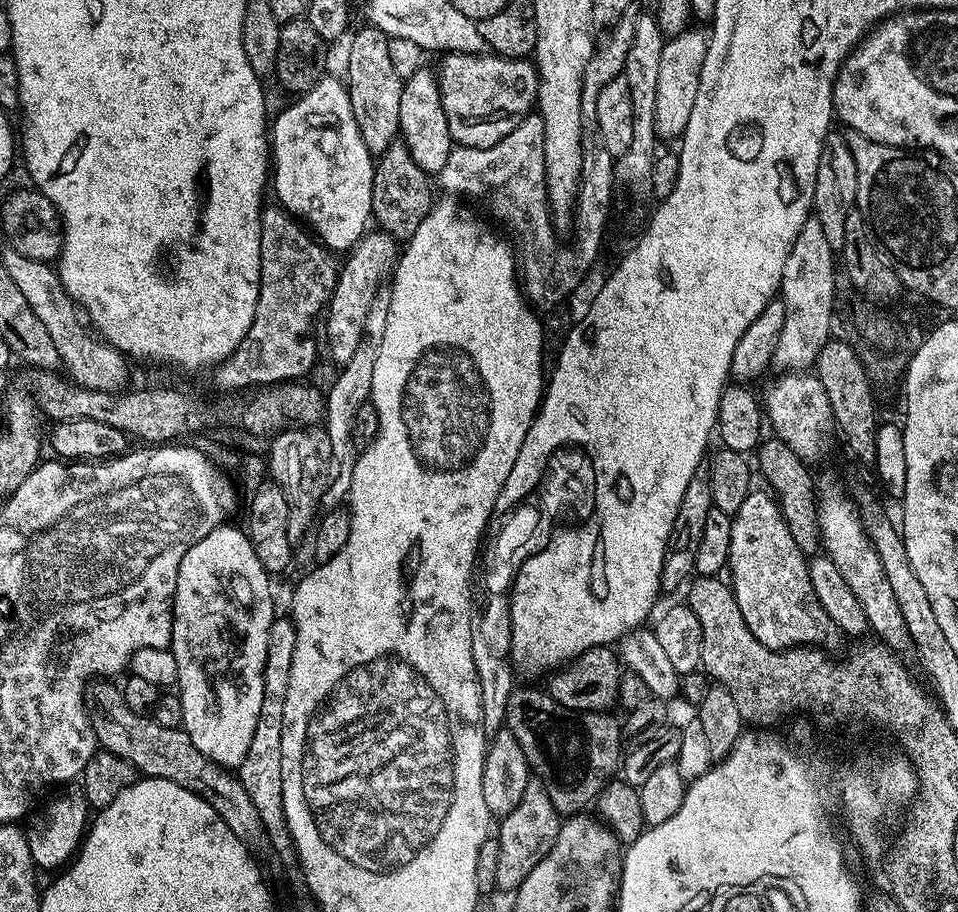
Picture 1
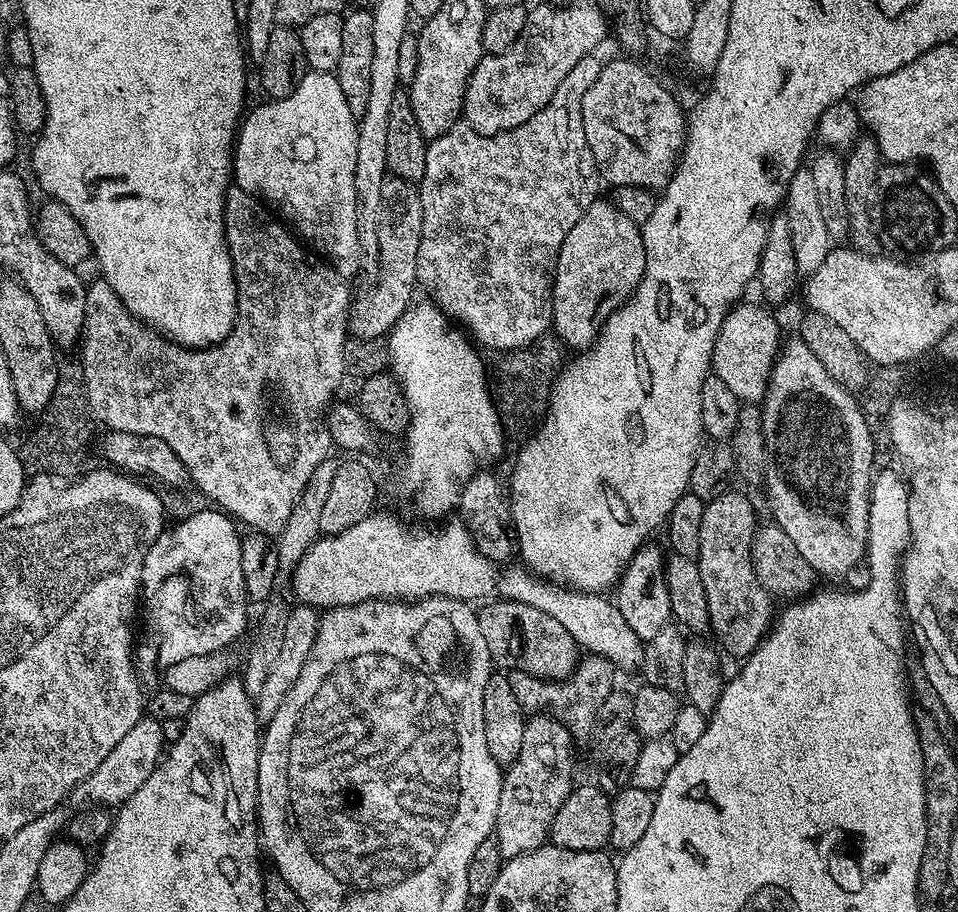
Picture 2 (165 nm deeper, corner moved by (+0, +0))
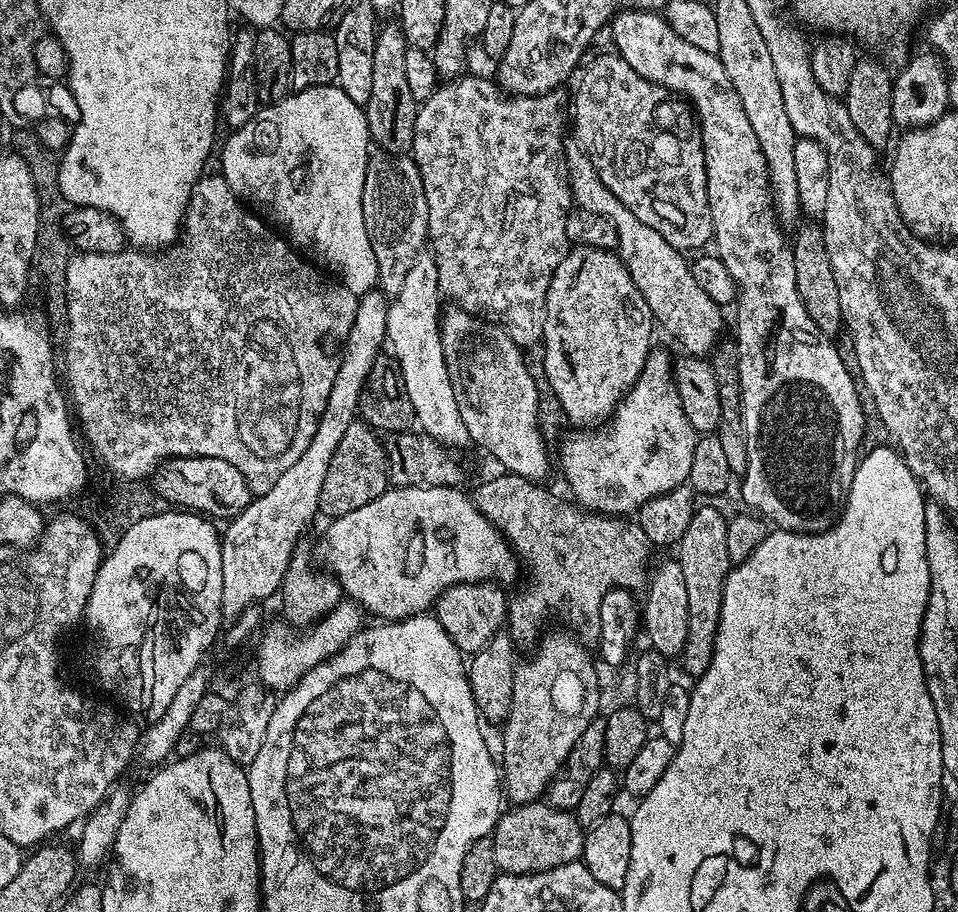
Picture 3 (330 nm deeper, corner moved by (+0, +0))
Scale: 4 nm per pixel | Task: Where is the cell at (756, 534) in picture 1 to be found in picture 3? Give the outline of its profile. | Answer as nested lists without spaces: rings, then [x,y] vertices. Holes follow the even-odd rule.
[[[697,507],[690,518],[690,526],[686,526],[686,534],[682,534],[678,545],[678,559],[682,566],[682,578],[686,578],[686,602],[690,602],[690,622],[686,626],[686,646],[680,652],[678,663],[692,675],[699,678],[706,674],[712,661],[712,642],[716,638],[716,627],[720,621],[720,607],[724,601],[724,579],[728,577],[734,565],[727,553],[726,534],[729,517],[723,516],[716,508]]]

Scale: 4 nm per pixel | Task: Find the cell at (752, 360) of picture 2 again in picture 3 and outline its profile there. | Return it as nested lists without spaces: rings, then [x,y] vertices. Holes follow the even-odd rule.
[[[572,142],[567,145],[566,175],[575,207],[577,209],[585,208],[590,215],[601,216],[602,219],[612,223],[612,228],[616,231],[615,251],[618,253],[620,261],[626,266],[630,278],[634,278],[634,286],[638,286],[642,298],[646,298],[646,306],[650,306],[653,321],[659,327],[661,324],[684,347],[683,351],[687,355],[701,358],[711,357],[722,336],[720,331],[724,328],[724,316],[720,312],[723,311],[721,305],[716,304],[714,298],[710,298],[710,294],[706,294],[706,290],[702,290],[702,286],[698,286],[698,282],[694,282],[692,266],[686,259],[685,253],[670,246],[670,242],[666,242],[666,238],[662,238],[662,234],[658,234],[658,230],[654,230],[654,226],[646,226],[646,222],[642,222],[642,218],[630,214],[630,210],[626,210],[626,206],[622,206],[622,202],[618,202],[618,198],[614,198],[614,194],[610,194],[610,190],[602,182],[602,178],[598,178],[590,158],[584,153],[579,143]]]

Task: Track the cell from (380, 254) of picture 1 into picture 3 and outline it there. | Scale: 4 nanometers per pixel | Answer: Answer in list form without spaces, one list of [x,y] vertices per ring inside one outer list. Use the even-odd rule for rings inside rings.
[[[379,150],[369,155],[366,182],[362,186],[362,214],[374,246],[374,258],[378,258],[379,291],[393,298],[429,243],[426,190],[422,190],[422,178],[411,155],[395,156]]]

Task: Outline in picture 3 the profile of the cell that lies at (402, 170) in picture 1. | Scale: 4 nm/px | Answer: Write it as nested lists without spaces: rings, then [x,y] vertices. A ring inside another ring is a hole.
[[[381,23],[377,27],[370,102],[363,105],[371,143],[379,151],[389,152],[395,156],[409,155],[414,142],[414,122],[416,121],[418,102],[414,98],[414,94],[410,94],[410,86],[406,79],[406,50],[408,48],[399,23]]]

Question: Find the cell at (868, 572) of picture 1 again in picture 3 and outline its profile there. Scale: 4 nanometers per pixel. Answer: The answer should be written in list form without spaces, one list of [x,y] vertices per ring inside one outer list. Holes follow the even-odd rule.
[[[630,8],[627,10],[621,10],[612,17],[610,21],[610,32],[612,28],[612,40],[616,43],[615,51],[618,53],[626,63],[630,66],[630,70],[638,70],[638,74],[642,74],[642,78],[646,78],[650,82],[654,82],[658,86],[665,88],[666,91],[673,94],[677,94],[682,98],[686,98],[687,103],[694,109],[695,123],[700,125],[700,137],[702,138],[702,150],[704,151],[704,165],[706,166],[706,194],[708,195],[708,205],[710,206],[710,218],[712,219],[712,226],[714,229],[714,248],[715,255],[720,257],[720,261],[726,266],[726,270],[730,270],[730,278],[734,278],[736,283],[736,299],[734,301],[734,309],[736,308],[736,333],[734,333],[734,339],[738,346],[738,354],[740,355],[740,404],[742,406],[742,414],[744,415],[744,433],[746,434],[746,474],[739,481],[740,484],[740,496],[749,504],[751,511],[755,515],[763,518],[769,525],[775,526],[777,529],[786,532],[827,532],[833,524],[836,523],[841,512],[844,511],[845,504],[848,503],[848,491],[850,486],[854,482],[854,474],[856,473],[857,463],[862,455],[862,447],[860,443],[864,440],[864,408],[860,405],[860,392],[858,387],[857,377],[854,375],[853,369],[847,368],[844,365],[844,360],[840,357],[840,352],[831,344],[829,337],[814,326],[814,322],[810,318],[810,314],[806,314],[806,306],[802,302],[802,298],[798,294],[798,282],[794,282],[794,258],[792,257],[792,246],[789,237],[784,237],[785,229],[782,227],[777,214],[776,208],[772,205],[772,191],[770,190],[770,182],[768,181],[768,167],[766,166],[766,154],[762,154],[762,146],[758,146],[758,137],[754,135],[754,130],[750,127],[750,118],[746,118],[746,110],[742,110],[742,101],[738,98],[738,93],[734,91],[734,82],[730,82],[730,77],[727,76],[726,70],[722,70],[722,62],[717,54],[706,54],[706,50],[698,50],[698,46],[693,46],[691,42],[685,42],[685,40],[678,34],[674,34],[674,30],[670,30],[670,26],[665,22],[663,15],[659,11],[643,12],[637,8]]]

